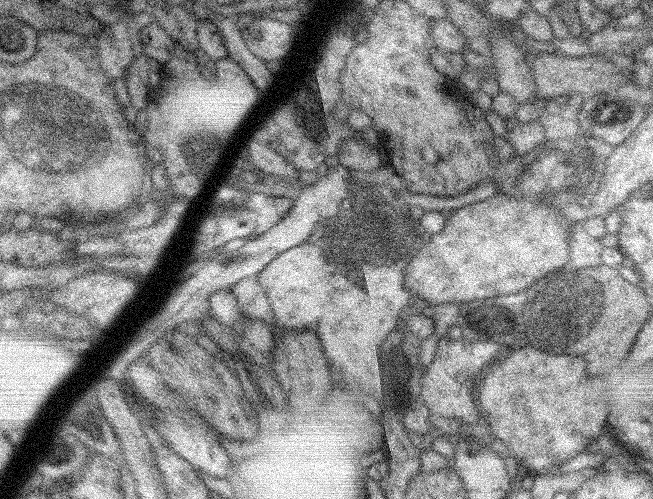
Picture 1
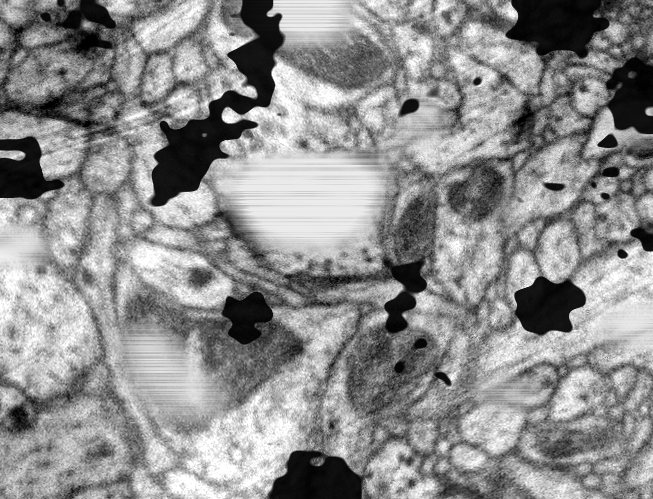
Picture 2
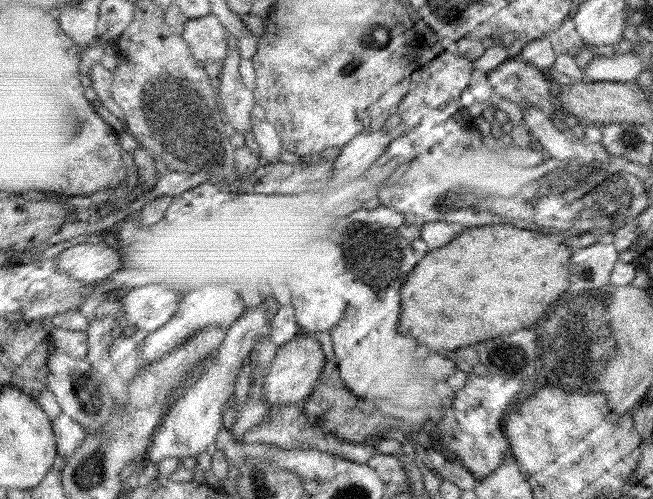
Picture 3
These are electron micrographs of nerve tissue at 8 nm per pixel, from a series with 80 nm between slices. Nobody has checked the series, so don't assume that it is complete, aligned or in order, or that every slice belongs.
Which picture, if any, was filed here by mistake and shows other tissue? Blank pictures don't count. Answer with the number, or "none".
2

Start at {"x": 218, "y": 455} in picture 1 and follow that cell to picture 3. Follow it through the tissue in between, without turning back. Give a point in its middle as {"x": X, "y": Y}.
{"x": 192, "y": 424}

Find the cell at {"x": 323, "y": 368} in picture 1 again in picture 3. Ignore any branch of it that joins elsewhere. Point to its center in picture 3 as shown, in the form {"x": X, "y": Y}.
{"x": 295, "y": 370}

